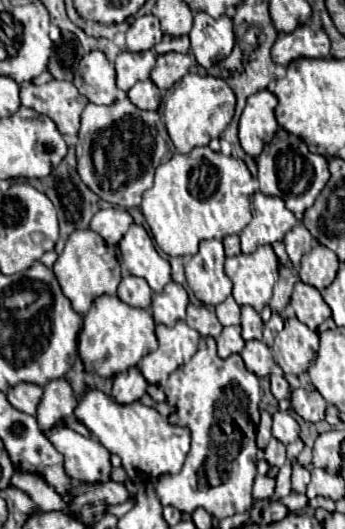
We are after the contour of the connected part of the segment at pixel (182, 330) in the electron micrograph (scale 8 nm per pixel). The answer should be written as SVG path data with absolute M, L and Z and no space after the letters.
M177 321L173 327L157 323L155 333L159 339L157 351L151 351L139 361L143 377L153 385L165 381L179 365L189 361L195 355L201 337L185 321Z

